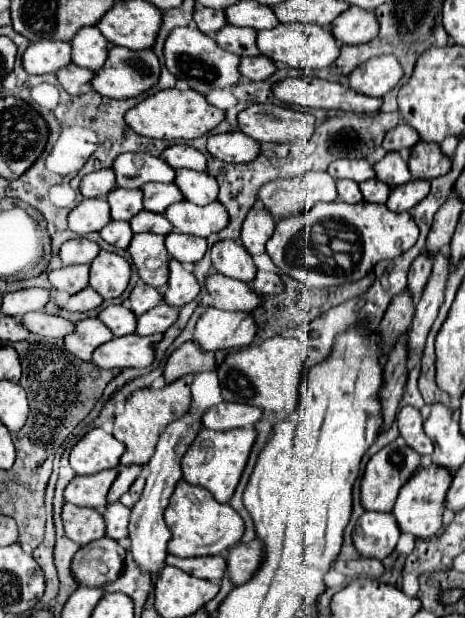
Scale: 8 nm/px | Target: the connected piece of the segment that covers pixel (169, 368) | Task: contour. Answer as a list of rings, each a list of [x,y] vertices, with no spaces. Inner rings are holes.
[[[188,341],[168,357],[164,379],[166,383],[172,383],[184,375],[194,375],[202,371],[216,371],[216,359],[212,353],[204,353],[198,349],[196,343]]]

